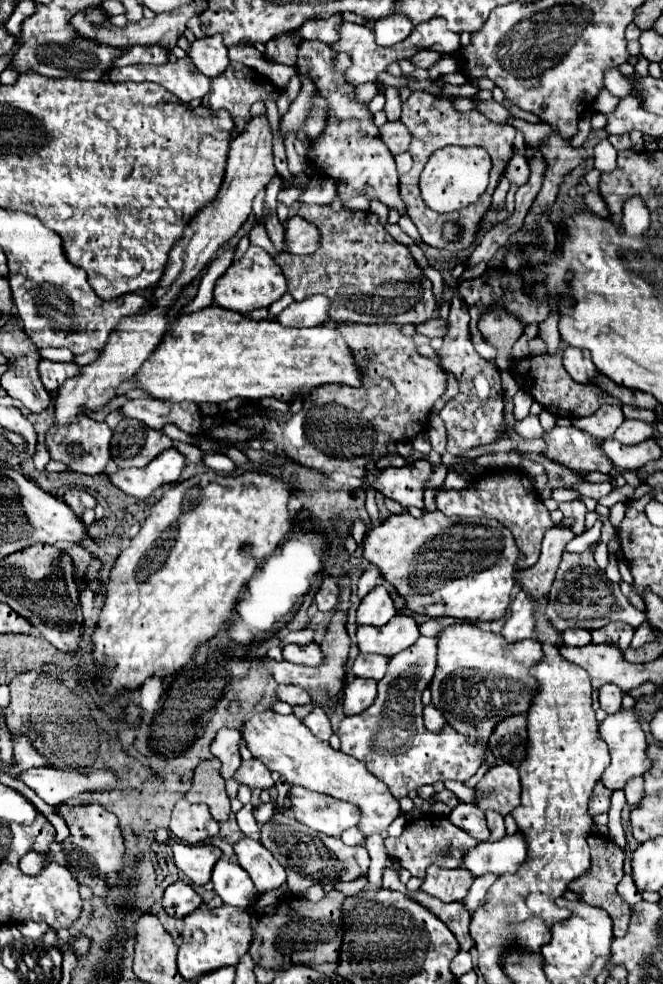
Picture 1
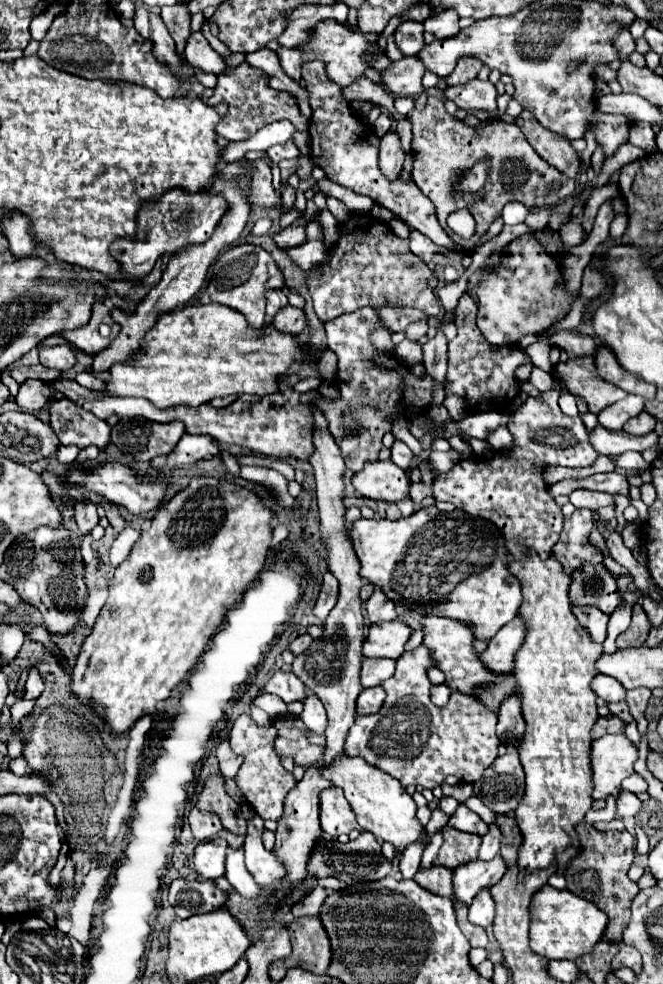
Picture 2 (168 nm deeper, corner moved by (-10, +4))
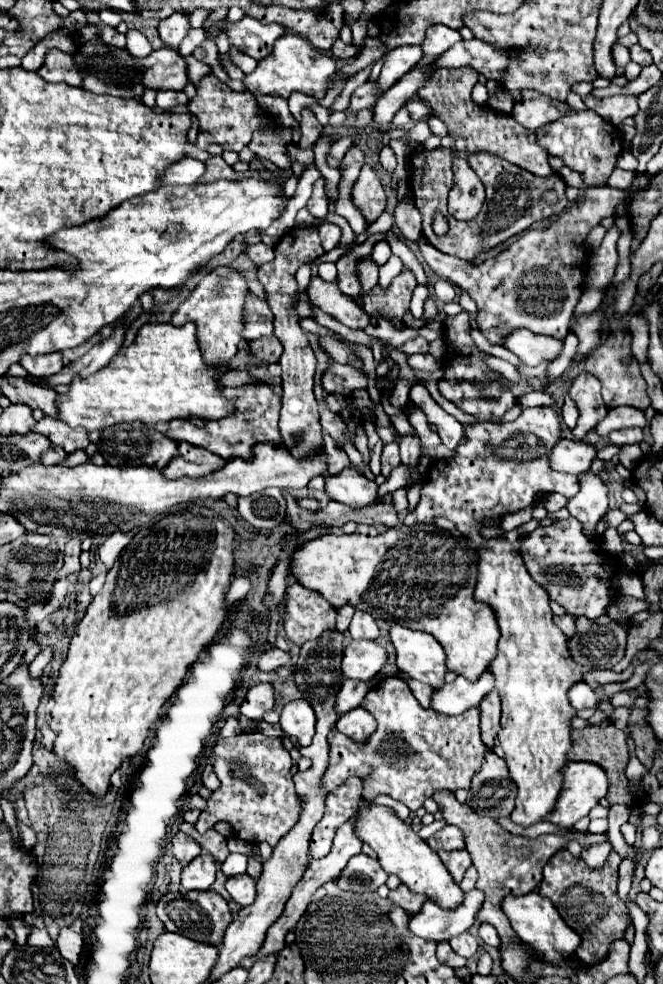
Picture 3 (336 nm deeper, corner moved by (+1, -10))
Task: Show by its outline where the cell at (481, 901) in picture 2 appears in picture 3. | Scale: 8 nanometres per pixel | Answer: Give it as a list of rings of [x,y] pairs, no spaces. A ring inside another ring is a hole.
[[[465,931],[463,935],[451,939],[449,945],[451,945],[451,949],[453,949],[457,955],[461,955],[461,957],[465,957],[465,959],[469,959],[469,957],[473,957],[473,955],[477,953],[477,939],[475,939],[475,935],[473,935],[471,931]]]

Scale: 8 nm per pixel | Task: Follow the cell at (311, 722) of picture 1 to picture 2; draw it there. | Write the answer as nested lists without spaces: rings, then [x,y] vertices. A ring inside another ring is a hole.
[[[308,695],[302,703],[304,703],[304,711],[302,711],[300,719],[304,721],[304,725],[314,733],[324,735],[324,731],[326,731],[326,709],[324,709],[322,701],[318,701],[316,695]]]

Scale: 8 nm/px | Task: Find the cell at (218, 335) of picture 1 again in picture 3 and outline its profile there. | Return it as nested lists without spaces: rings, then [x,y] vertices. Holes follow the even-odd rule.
[[[145,323],[139,327],[133,343],[121,349],[103,369],[89,377],[75,375],[69,383],[69,391],[59,393],[55,403],[59,407],[59,419],[69,427],[81,425],[87,431],[125,421],[155,425],[161,421],[187,419],[189,415],[199,419],[221,419],[227,417],[233,407],[219,387],[219,373],[221,369],[203,363],[193,323],[183,327]]]

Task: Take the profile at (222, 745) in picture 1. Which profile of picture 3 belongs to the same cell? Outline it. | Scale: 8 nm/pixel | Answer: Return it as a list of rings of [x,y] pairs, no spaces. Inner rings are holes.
[[[205,765],[205,769],[201,771],[201,783],[203,783],[203,787],[207,787],[209,791],[215,791],[215,789],[219,787],[219,779],[215,777],[211,765]]]

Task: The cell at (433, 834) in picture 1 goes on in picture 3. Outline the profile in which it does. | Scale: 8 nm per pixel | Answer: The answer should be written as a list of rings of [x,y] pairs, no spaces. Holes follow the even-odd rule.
[[[461,849],[461,851],[439,851],[439,857],[449,869],[449,873],[453,875],[455,883],[459,885],[465,871],[471,867],[471,855],[467,855],[467,851]]]

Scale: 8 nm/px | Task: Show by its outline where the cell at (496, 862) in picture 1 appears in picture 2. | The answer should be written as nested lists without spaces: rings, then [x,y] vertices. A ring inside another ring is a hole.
[[[494,857],[492,861],[470,861],[470,865],[460,865],[454,871],[454,895],[462,903],[470,905],[474,895],[484,889],[496,885],[506,873],[506,861],[502,857]]]

